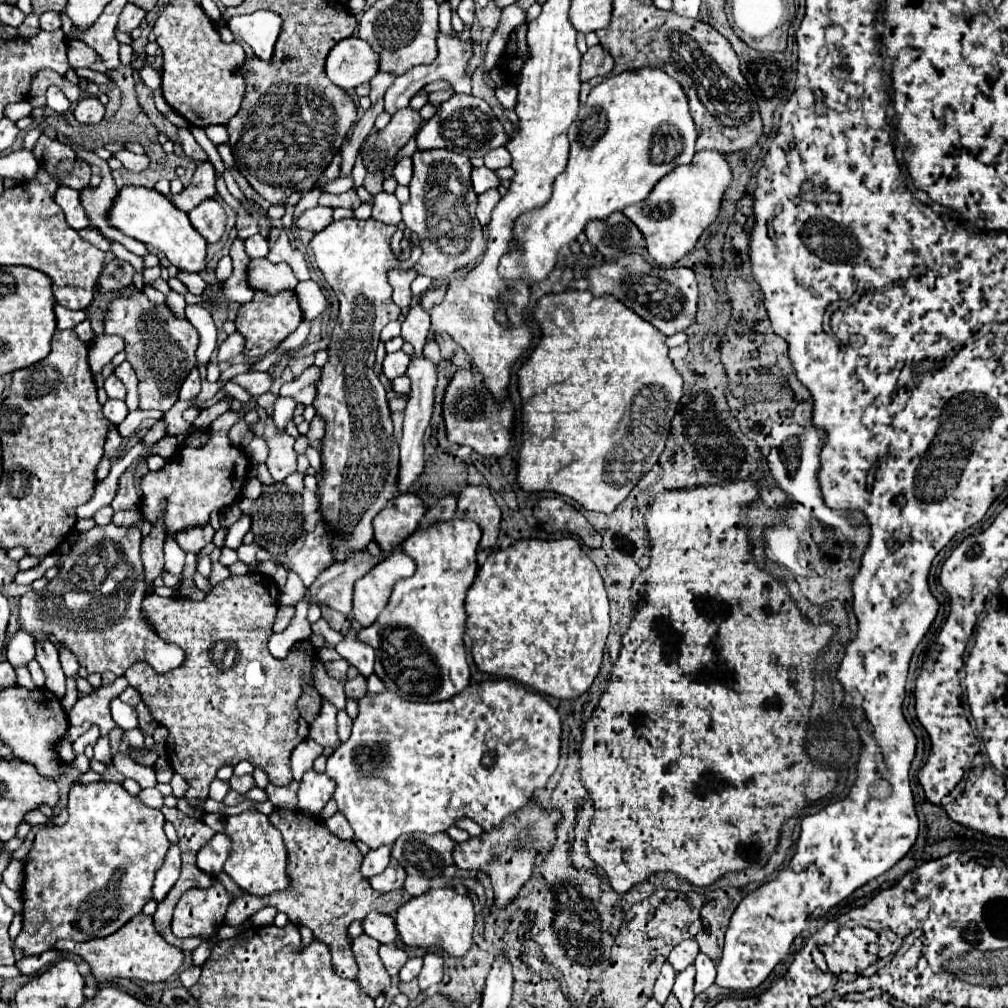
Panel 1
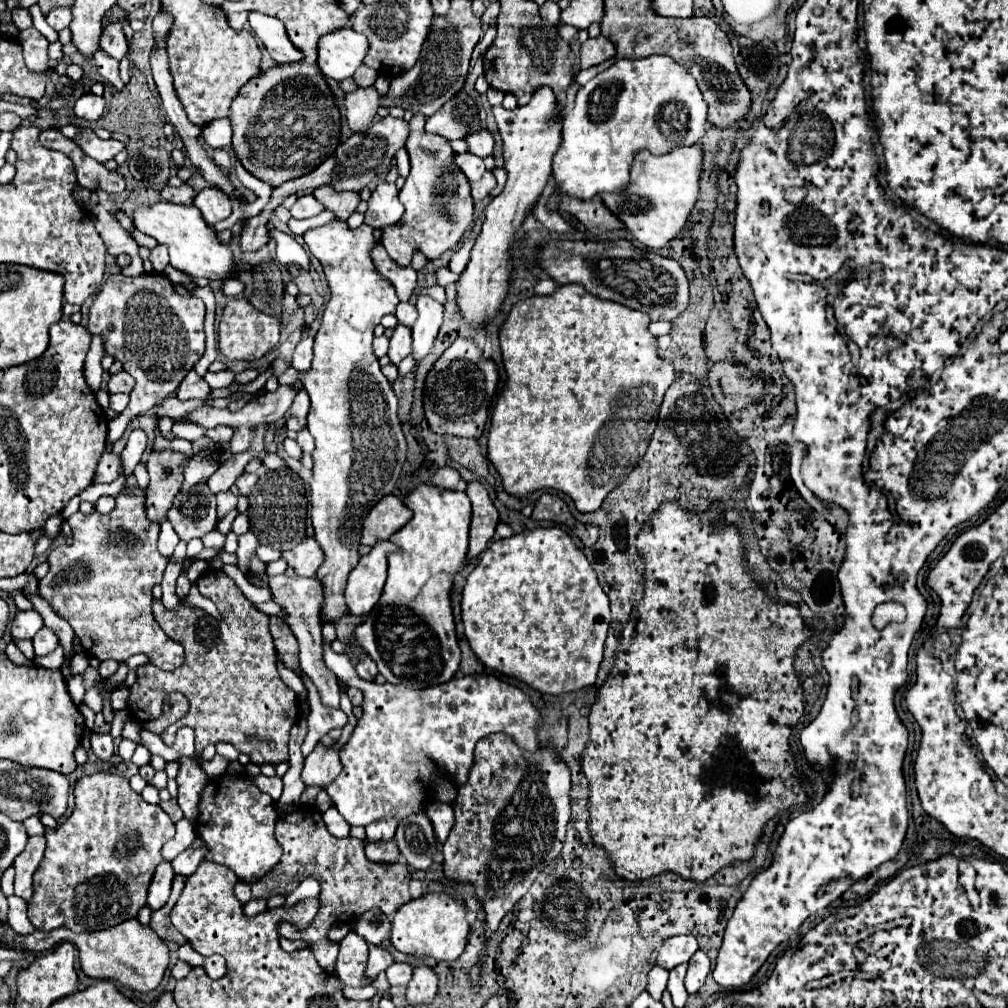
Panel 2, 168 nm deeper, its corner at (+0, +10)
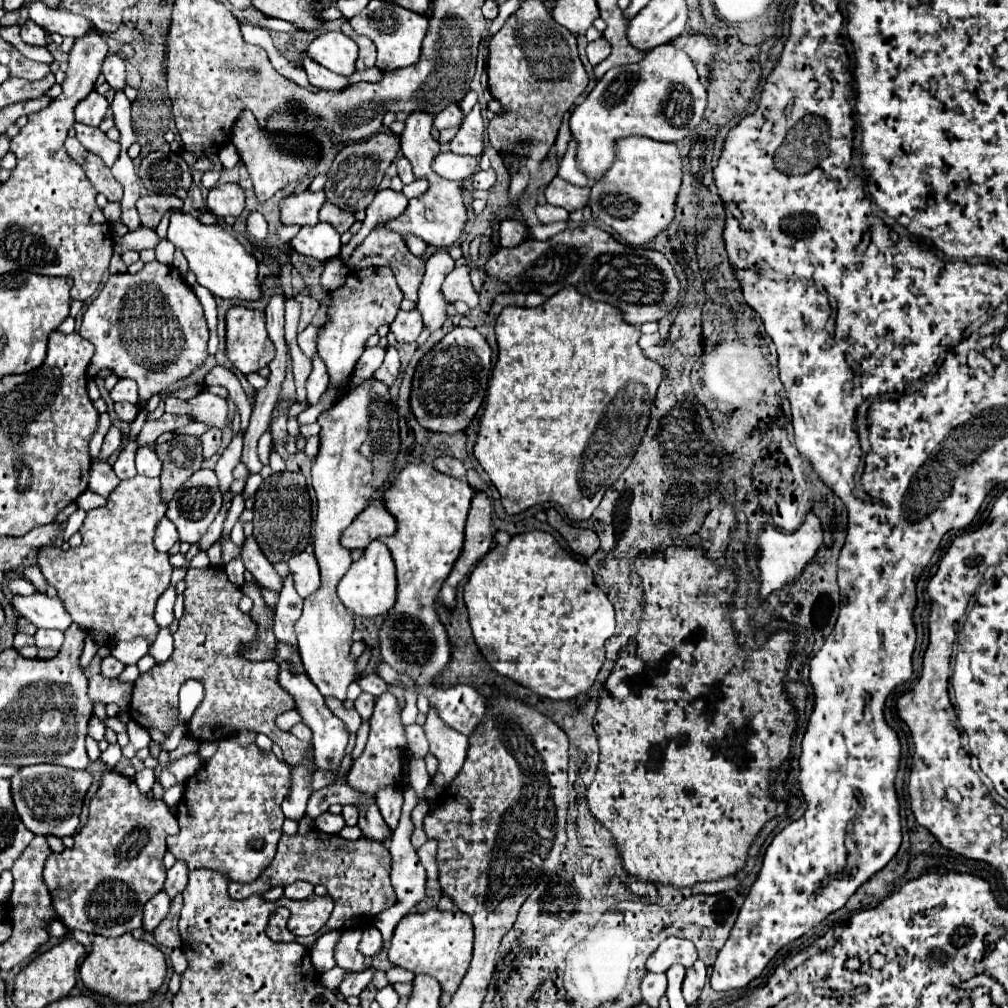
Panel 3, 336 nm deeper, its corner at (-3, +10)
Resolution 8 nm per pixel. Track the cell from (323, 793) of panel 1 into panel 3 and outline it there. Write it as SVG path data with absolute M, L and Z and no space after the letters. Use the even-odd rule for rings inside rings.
M278 643L278 647L276 647L276 661L278 661L278 665L280 665L280 675L278 675L280 685L294 697L296 709L300 711L302 721L304 721L304 723L312 729L312 733L314 733L312 743L314 743L314 763L316 763L316 769L318 769L318 771L338 769L338 767L340 767L340 761L342 761L344 755L346 755L346 745L348 745L348 731L346 731L344 723L326 707L324 697L320 695L320 691L316 689L316 685L312 685L312 681L308 679L304 667L302 667L302 661L300 661L298 651L294 651L294 649L292 649L290 645L286 645L286 643Z

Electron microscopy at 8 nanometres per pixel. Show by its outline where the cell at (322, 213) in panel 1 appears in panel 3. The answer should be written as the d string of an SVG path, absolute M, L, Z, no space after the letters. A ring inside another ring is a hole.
M304 191L300 195L290 195L280 203L282 211L282 223L286 225L316 225L318 223L318 211L322 203L326 201L324 191L310 193Z

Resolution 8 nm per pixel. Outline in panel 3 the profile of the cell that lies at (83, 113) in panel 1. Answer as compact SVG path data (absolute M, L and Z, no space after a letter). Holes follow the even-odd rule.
M92 91L88 97L84 97L78 105L76 105L76 121L82 121L86 125L94 125L98 127L108 111L108 101L104 95Z

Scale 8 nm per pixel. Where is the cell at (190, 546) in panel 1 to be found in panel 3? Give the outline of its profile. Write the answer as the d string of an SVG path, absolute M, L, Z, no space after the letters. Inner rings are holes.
M198 469L178 491L176 497L168 503L168 511L166 517L176 525L178 533L180 533L180 541L188 541L188 543L198 543L204 533L208 531L210 523L214 521L218 509L222 505L222 495L218 489L218 479L214 475L212 469Z

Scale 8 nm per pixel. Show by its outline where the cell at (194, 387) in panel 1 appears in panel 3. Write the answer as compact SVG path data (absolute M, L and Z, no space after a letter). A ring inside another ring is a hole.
M202 391L198 393L194 399L182 401L176 397L168 397L166 399L166 411L168 413L188 413L192 415L196 421L204 421L210 427L224 427L226 419L228 419L228 407L226 407L226 399L222 399L220 395L214 395L210 391Z

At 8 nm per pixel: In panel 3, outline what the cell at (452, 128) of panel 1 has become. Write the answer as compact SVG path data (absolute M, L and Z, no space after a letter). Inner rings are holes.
M448 105L448 109L440 111L440 113L434 117L434 127L436 127L438 131L448 129L448 127L458 127L458 125L462 123L462 119L464 119L462 109L460 109L458 105Z

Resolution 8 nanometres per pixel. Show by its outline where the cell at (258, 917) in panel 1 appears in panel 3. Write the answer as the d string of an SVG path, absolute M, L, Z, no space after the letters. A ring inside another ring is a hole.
M296 881L292 885L284 887L284 897L288 899L304 899L314 891L314 885L308 881Z

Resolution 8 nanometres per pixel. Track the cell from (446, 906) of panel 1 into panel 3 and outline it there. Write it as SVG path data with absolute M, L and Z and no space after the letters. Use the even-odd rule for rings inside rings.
M428 909L424 913L408 913L394 929L388 957L394 965L410 969L412 973L426 973L440 981L444 991L456 991L472 959L472 921L458 909L440 911Z

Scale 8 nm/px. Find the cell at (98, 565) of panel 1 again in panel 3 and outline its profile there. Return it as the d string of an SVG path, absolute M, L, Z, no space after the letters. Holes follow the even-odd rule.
M136 475L132 479L124 479L120 481L120 485L108 495L108 505L104 507L96 507L92 511L86 513L86 519L80 527L80 535L82 535L82 545L76 547L76 549L60 549L60 547L46 547L42 551L38 551L38 565L44 573L44 577L48 579L48 583L58 591L58 597L62 599L64 603L64 609L68 609L68 613L72 615L72 621L78 623L84 631L88 631L90 635L92 633L104 633L106 635L106 641L132 641L132 639L138 639L138 637L144 637L144 639L150 639L154 641L156 635L158 635L158 625L154 621L154 609L156 609L156 599L166 591L166 587L170 585L170 577L172 577L172 565L168 561L168 555L166 553L160 553L156 551L156 547L152 545L152 533L156 529L156 521L160 521L160 517L164 517L166 513L166 503L160 499L160 479L150 479L150 477L142 477L142 475Z

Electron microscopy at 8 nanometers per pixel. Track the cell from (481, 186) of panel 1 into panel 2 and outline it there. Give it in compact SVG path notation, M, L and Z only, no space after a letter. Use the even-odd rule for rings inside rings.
M457 153L455 165L465 173L465 177L467 177L469 181L477 181L477 179L481 179L483 173L485 173L483 159L473 157L471 153Z

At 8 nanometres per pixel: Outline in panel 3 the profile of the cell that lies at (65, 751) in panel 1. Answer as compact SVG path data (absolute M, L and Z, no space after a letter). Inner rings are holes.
M104 771L102 773L102 779L100 779L100 787L96 791L96 795L92 797L90 801L90 809L88 809L88 821L86 825L74 835L74 847L70 849L64 849L62 853L52 853L48 859L46 859L46 865L44 865L44 883L52 895L52 907L56 909L56 917L62 921L62 925L70 931L74 929L80 929L80 931L86 931L90 935L104 935L104 937L118 937L118 935L124 935L124 933L130 933L134 929L138 929L142 925L142 911L144 911L144 905L150 897L154 897L162 887L164 887L164 877L166 877L166 867L162 863L162 857L166 853L166 839L170 835L176 835L180 831L178 827L178 821L176 817L168 811L166 803L164 801L158 801L158 799L148 799L146 795L142 795L136 787L136 783L116 771Z

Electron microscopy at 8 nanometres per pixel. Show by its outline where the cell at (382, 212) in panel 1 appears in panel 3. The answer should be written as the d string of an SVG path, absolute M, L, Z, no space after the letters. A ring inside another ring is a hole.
M378 189L374 201L366 207L366 219L362 223L362 229L350 239L349 243L341 247L339 259L343 265L350 258L352 251L364 240L364 237L374 229L376 223L386 223L388 219L398 217L408 205L408 199L404 193L394 189Z

